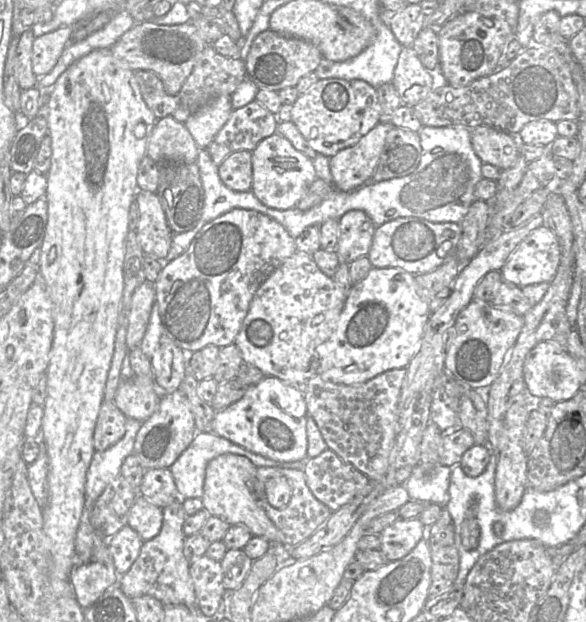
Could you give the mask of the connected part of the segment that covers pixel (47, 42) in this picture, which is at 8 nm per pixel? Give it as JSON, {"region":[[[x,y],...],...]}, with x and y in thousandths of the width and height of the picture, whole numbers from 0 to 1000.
{"region":[[[121,42],[102,43],[58,63],[55,113],[63,124],[73,124],[90,111],[118,69],[123,51]]]}

